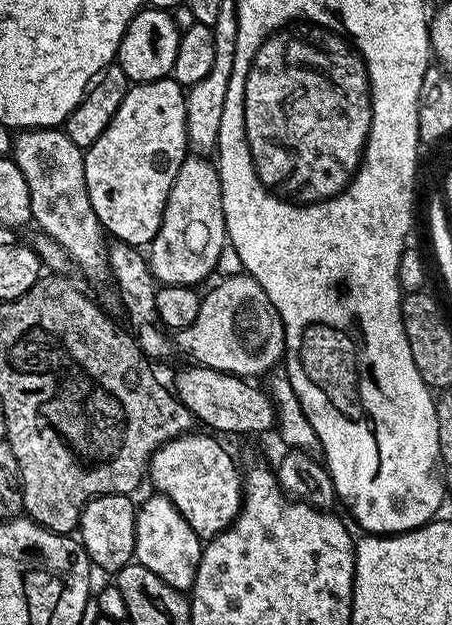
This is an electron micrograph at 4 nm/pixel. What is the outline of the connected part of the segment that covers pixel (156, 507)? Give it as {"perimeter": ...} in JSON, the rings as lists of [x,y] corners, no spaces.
{"perimeter":[[[153,493],[150,496],[150,499],[145,504],[142,502],[137,509],[136,562],[151,569],[151,573],[158,577],[163,577],[163,581],[167,581],[167,585],[171,585],[176,591],[188,592],[197,576],[203,541],[193,532],[191,525],[187,525],[179,508],[166,495]]]}

